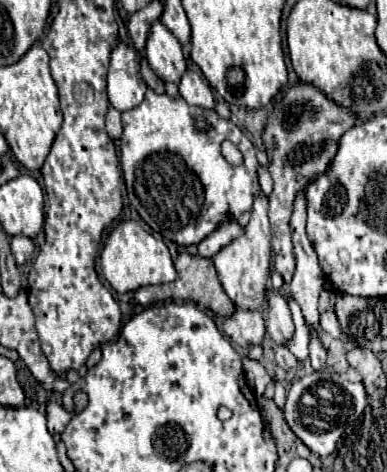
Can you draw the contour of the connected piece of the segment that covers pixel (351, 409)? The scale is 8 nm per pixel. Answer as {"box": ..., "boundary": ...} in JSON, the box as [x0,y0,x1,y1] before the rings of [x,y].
{"box":[283,372,365,456],"boundary":[[[313,372],[309,376],[301,376],[293,382],[287,392],[287,404],[283,408],[283,416],[297,434],[297,438],[315,454],[315,456],[329,456],[335,448],[339,438],[343,436],[347,424],[355,422],[365,410],[365,390],[363,384],[349,382],[337,372]]]}

